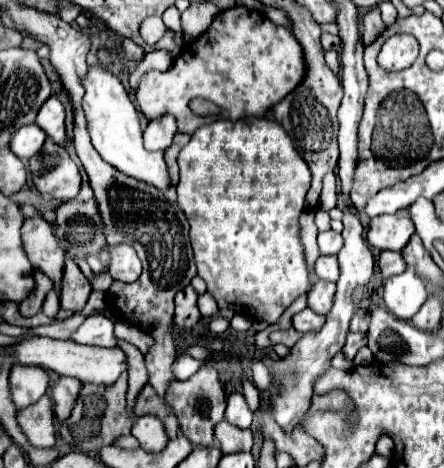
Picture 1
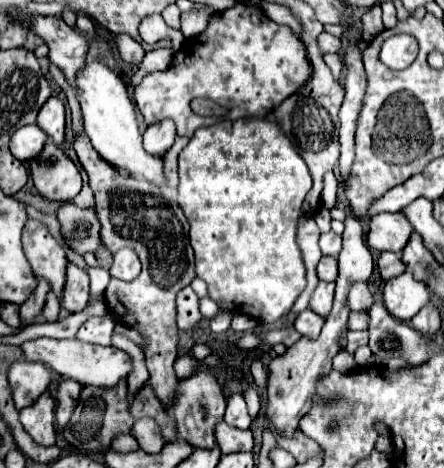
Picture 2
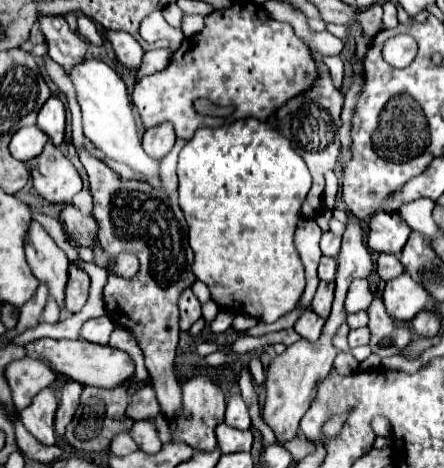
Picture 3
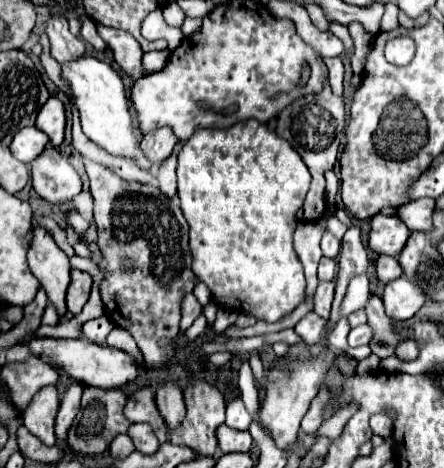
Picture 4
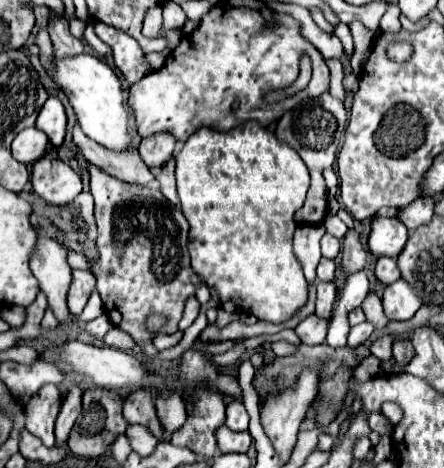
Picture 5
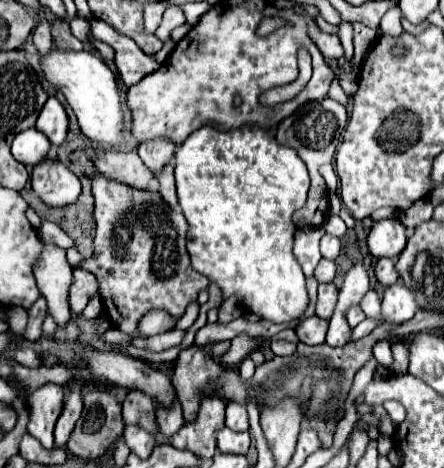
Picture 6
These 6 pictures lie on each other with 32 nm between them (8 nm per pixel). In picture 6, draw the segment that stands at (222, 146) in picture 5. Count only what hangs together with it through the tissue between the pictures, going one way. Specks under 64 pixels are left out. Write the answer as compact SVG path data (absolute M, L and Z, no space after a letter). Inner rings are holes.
M250 124L228 132L202 126L182 142L174 158L178 200L190 224L188 254L192 258L192 268L210 282L216 282L224 300L236 296L238 304L246 306L246 312L276 324L300 318L308 306L308 292L302 268L292 254L296 230L292 214L304 206L310 188L310 176L300 156L292 148L278 144L270 132Z

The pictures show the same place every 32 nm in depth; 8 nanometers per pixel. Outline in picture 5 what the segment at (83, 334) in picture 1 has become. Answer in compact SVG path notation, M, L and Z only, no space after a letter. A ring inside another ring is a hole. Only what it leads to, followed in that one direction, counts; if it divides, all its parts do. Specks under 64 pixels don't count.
M102 314L102 316L98 316L96 320L88 322L84 330L86 330L86 334L90 334L94 340L104 340L104 336L108 334L110 328L112 328L112 322L108 320L106 314Z

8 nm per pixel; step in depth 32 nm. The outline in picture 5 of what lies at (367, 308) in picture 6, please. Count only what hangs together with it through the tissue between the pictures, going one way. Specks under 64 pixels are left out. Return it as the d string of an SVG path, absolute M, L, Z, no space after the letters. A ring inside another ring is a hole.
M368 294L368 298L362 304L364 314L368 318L368 322L374 324L376 330L384 330L388 326L388 318L384 318L384 310L382 310L382 300L376 294Z

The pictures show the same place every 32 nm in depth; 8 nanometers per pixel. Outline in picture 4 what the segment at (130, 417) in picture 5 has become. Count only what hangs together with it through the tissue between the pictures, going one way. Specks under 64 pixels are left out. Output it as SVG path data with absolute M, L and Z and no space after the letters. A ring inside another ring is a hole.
M144 386L144 388L138 388L130 398L128 398L128 404L124 408L124 416L130 420L130 422L148 422L158 440L160 442L168 442L168 426L164 424L164 420L160 420L160 412L156 408L156 400L154 400L154 390L150 386Z

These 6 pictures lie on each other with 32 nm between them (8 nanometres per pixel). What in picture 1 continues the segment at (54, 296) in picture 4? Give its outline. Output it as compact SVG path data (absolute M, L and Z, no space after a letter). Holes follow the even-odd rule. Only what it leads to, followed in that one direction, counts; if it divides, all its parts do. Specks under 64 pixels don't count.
M42 216L26 218L22 226L22 242L32 266L50 276L54 280L54 288L58 290L66 252L52 234L52 226Z

